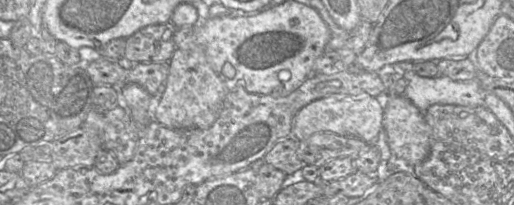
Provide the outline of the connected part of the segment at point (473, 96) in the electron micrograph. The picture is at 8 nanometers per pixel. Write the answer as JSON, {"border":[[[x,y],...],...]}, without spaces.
{"border":[[[413,71],[404,72],[407,80],[404,97],[409,99],[422,113],[434,104],[450,104],[466,107],[485,105],[486,92],[477,79],[456,81],[438,75],[422,77]]]}

